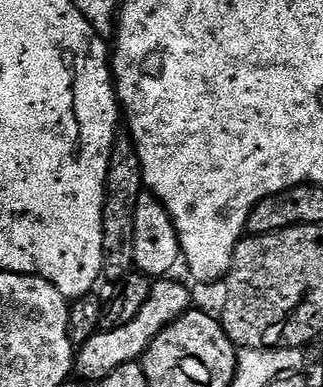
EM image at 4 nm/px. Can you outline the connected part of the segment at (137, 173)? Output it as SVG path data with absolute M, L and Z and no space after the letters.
M116 135L115 145L109 158L107 193L103 203L103 237L101 238L101 262L104 281L117 282L135 268L135 246L133 243L133 214L137 214L137 198L145 191L141 158L137 158L135 143L130 135Z

